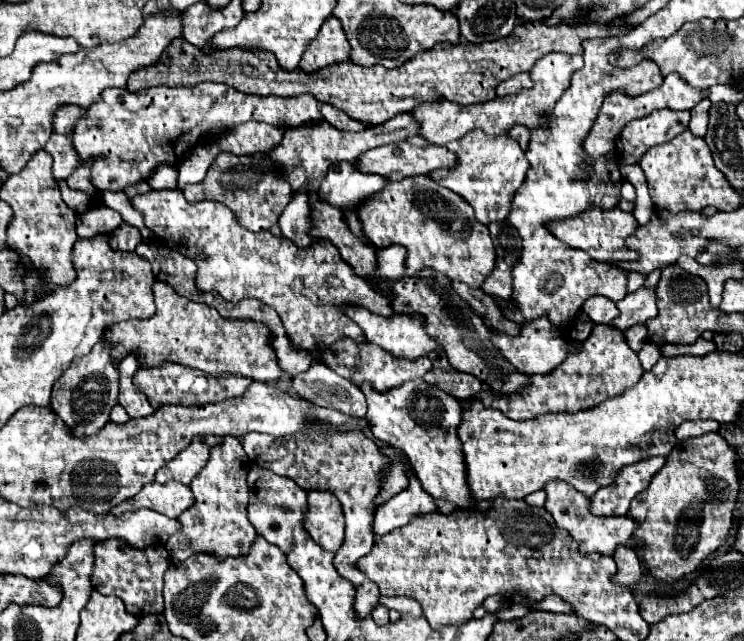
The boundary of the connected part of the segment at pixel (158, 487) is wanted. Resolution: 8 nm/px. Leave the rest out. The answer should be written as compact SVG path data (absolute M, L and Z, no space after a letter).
M174 480L166 484L152 482L144 486L136 496L132 496L132 500L124 500L124 504L118 504L116 508L112 508L112 514L120 516L130 510L150 508L170 518L178 518L180 512L188 510L192 504L194 504L194 496L188 486Z

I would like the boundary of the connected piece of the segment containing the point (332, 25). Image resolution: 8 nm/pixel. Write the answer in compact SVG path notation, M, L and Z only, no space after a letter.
M330 16L318 36L308 42L300 68L304 68L304 72L316 72L328 64L336 64L336 60L348 60L348 40L340 20Z

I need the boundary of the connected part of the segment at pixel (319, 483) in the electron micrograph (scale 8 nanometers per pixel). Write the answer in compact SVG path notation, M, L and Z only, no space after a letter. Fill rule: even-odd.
M312 424L302 432L296 432L288 438L272 438L260 432L248 432L242 438L242 446L250 462L272 470L274 474L292 478L304 490L328 490L342 502L346 516L346 540L334 556L334 568L356 586L356 612L360 618L372 612L378 606L378 588L368 580L354 564L358 558L366 556L374 546L372 534L372 512L376 510L376 492L380 490L380 472L384 470L384 456L380 456L378 446L364 432L348 430L336 432L336 428L324 428ZM292 444L292 446L288 446Z

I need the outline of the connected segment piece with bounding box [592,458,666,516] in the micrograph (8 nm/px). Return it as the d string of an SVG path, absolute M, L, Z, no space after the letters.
M666 458L642 460L620 472L620 480L612 488L602 488L592 498L592 512L602 516L624 516L636 494L648 488L652 476L664 466Z

